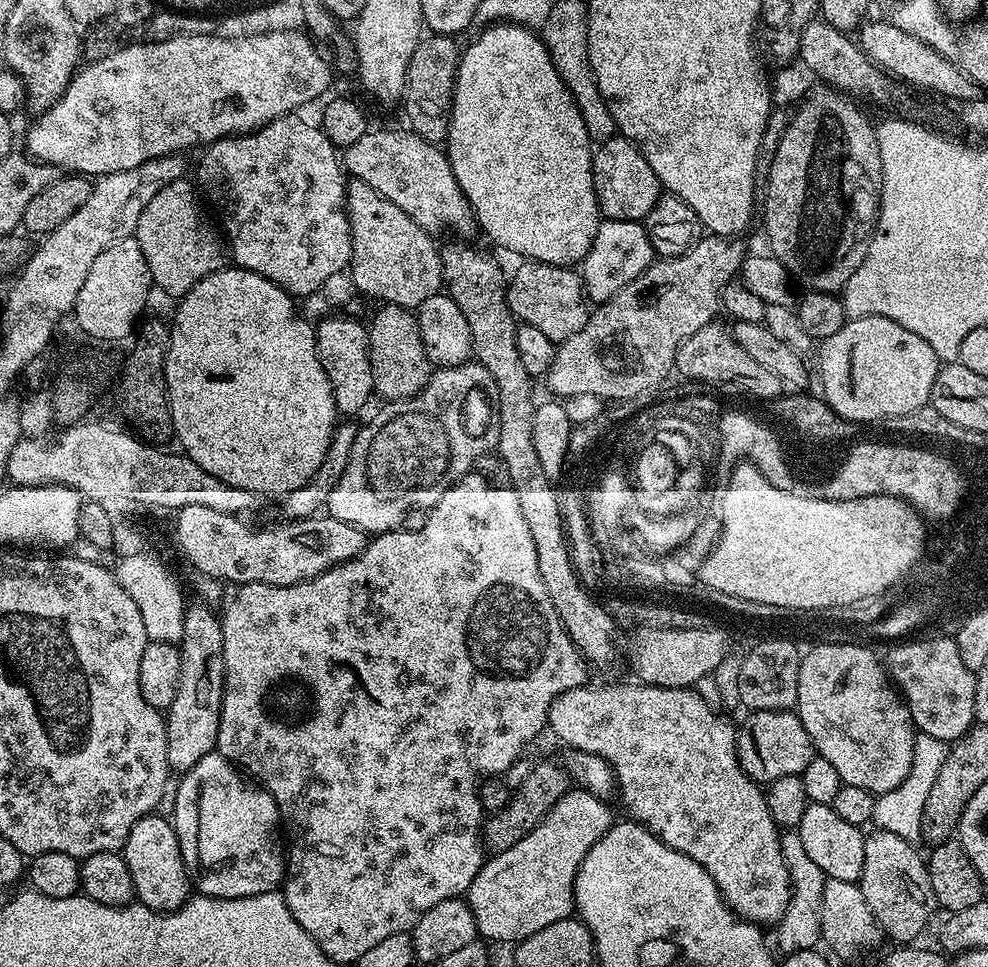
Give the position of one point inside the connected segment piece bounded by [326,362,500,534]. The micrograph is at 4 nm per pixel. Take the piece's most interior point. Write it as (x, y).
(409, 454)

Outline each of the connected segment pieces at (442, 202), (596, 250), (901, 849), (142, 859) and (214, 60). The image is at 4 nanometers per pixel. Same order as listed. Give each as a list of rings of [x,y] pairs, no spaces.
[[[380,128],[377,132],[375,129],[362,134],[362,138],[358,138],[358,142],[343,149],[342,167],[345,173],[351,179],[366,182],[374,190],[378,190],[378,194],[382,194],[382,198],[394,202],[394,206],[398,206],[398,210],[406,210],[406,214],[410,214],[410,218],[414,218],[414,222],[418,222],[418,226],[422,226],[422,230],[426,230],[429,234],[452,232],[448,234],[468,238],[472,228],[474,232],[472,207],[458,186],[458,178],[454,178],[454,170],[448,161],[447,151],[443,147],[431,144],[429,140],[424,140],[411,130],[403,131],[395,132],[392,128]]]
[[[601,219],[598,234],[594,234],[594,242],[582,261],[585,297],[593,305],[605,304],[622,286],[641,276],[653,259],[652,243],[641,221]]]
[[[876,828],[869,831],[862,846],[862,874],[859,878],[860,893],[866,898],[866,906],[872,911],[872,916],[880,926],[885,937],[889,936],[892,942],[912,942],[915,936],[924,932],[924,927],[932,920],[932,911],[937,911],[938,905],[932,896],[930,874],[925,857],[920,856],[917,845],[906,838],[898,838],[898,834],[890,834],[888,830]]]
[[[160,814],[144,816],[130,830],[122,855],[130,866],[130,878],[134,878],[136,900],[155,912],[177,912],[193,895],[192,881],[188,879],[188,867],[184,865],[180,843],[171,819],[163,820]]]
[[[303,31],[255,33],[252,36],[216,37],[210,36],[179,36],[170,38],[166,42],[146,44],[131,42],[125,48],[109,51],[107,56],[93,59],[93,64],[85,63],[73,75],[66,86],[64,94],[58,98],[44,112],[35,117],[36,121],[28,128],[27,155],[33,160],[40,160],[43,164],[52,164],[63,169],[68,174],[79,174],[89,178],[99,178],[106,174],[114,174],[118,170],[134,170],[134,166],[142,166],[142,162],[152,160],[156,156],[170,156],[183,153],[183,148],[192,148],[195,144],[207,146],[213,140],[223,140],[226,136],[235,136],[245,132],[255,132],[263,124],[276,120],[280,116],[287,116],[300,110],[303,104],[316,100],[332,84],[334,68],[320,57],[317,41]]]

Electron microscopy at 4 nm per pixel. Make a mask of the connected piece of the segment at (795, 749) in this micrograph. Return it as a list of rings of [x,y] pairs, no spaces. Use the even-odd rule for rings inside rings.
[[[758,710],[745,717],[744,725],[741,723],[736,730],[736,757],[749,778],[767,786],[774,778],[786,778],[786,774],[799,776],[810,766],[814,755],[812,739],[795,711]]]

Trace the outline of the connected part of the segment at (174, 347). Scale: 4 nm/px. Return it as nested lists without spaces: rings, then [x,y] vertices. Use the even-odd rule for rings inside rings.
[[[225,266],[198,281],[184,296],[179,297],[177,304],[180,305],[176,308],[176,317],[170,323],[170,339],[164,354],[164,381],[168,387],[170,428],[176,431],[176,436],[180,439],[179,447],[183,455],[198,462],[206,474],[214,474],[214,478],[222,478],[222,482],[230,486],[242,486],[242,490],[262,492],[268,498],[282,498],[288,492],[313,483],[318,466],[322,466],[322,458],[326,458],[326,450],[332,441],[332,432],[338,423],[338,411],[331,382],[316,353],[316,328],[312,324],[308,325],[296,313],[296,308],[292,305],[295,304],[293,297],[274,282],[262,278],[262,274],[239,266]]]

